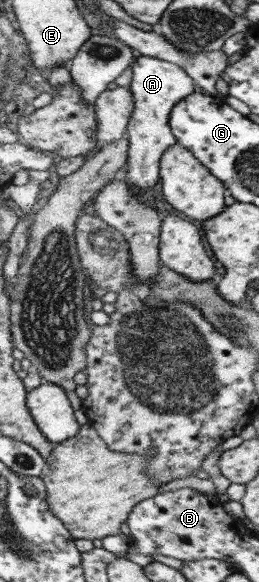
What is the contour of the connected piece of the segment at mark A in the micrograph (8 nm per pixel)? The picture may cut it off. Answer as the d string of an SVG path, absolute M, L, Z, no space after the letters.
M136 55L131 62L132 80L128 90L132 95L132 114L125 130L127 136L127 162L124 180L138 188L138 194L152 188L159 178L159 160L168 148L176 144L168 125L172 106L196 91L195 84L179 66L149 56Z

